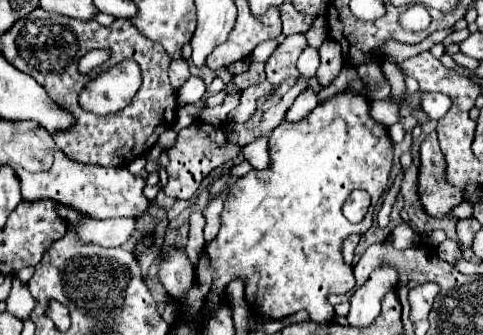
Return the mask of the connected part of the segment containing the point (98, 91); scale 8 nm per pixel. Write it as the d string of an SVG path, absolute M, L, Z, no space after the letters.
M124 60L92 78L82 88L78 102L86 112L96 116L116 114L132 102L140 84L140 66L134 60Z

